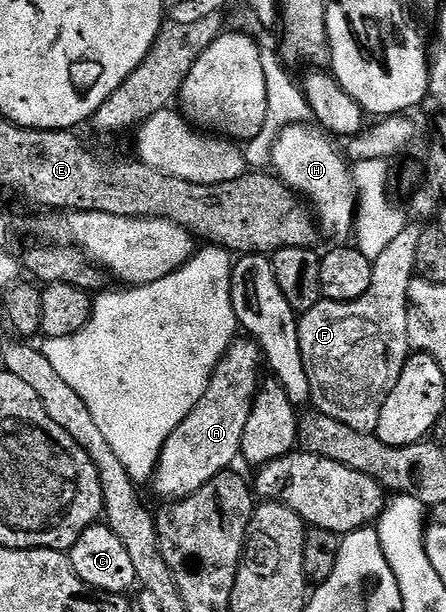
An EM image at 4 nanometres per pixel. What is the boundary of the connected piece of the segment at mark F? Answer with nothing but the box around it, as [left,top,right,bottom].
[298,229,415,433]

